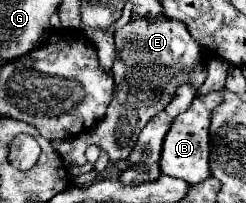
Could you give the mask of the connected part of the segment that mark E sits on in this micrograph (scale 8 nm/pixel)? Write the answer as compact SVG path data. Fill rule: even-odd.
M130 21L114 33L114 39L116 61L112 67L112 75L116 87L112 103L108 105L106 115L100 123L96 123L94 127L90 127L74 139L71 151L63 156L65 166L68 166L68 163L79 164L79 156L85 156L88 145L100 145L110 157L108 167L116 167L118 161L130 155L132 145L136 143L146 121L164 111L164 107L174 97L176 87L188 83L186 75L192 71L196 61L204 59L202 47L196 45L196 41L192 41L184 25L180 25L180 21ZM142 83L150 87L148 99L144 99L144 89L136 89Z

